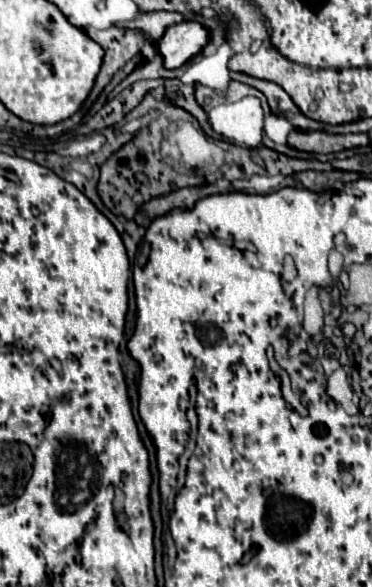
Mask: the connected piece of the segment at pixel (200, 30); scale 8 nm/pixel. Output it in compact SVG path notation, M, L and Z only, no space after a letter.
M180 22L166 30L158 40L158 50L164 56L166 68L180 68L194 56L198 56L210 42L210 30L200 22Z

